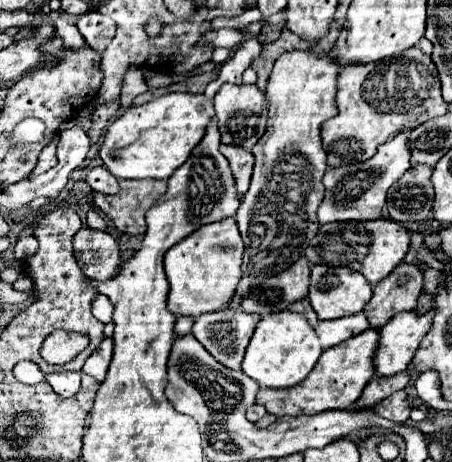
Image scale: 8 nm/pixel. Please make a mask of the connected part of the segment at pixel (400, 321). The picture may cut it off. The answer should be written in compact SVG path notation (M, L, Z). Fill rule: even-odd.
M416 311L398 313L380 331L378 349L374 353L376 377L392 377L404 373L432 325L432 311L418 315Z

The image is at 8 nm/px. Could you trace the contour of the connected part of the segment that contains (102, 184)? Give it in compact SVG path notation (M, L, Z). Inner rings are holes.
M90 169L88 175L86 175L86 183L94 191L100 191L100 193L106 193L106 195L118 193L118 179L112 177L108 169Z

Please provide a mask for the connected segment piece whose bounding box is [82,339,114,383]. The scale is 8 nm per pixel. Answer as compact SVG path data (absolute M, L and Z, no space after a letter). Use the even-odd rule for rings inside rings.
M104 339L100 343L100 347L84 363L84 369L82 371L88 373L88 375L92 375L98 383L104 381L106 371L108 371L108 365L112 361L112 345L114 345L112 339Z

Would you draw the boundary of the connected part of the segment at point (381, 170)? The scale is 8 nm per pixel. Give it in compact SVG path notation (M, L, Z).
M400 133L392 141L378 147L378 153L364 161L352 163L344 167L328 167L322 179L326 193L318 209L318 223L334 223L334 221L366 221L378 219L386 205L386 191L392 183L396 183L410 169L410 149L408 149L408 133Z

